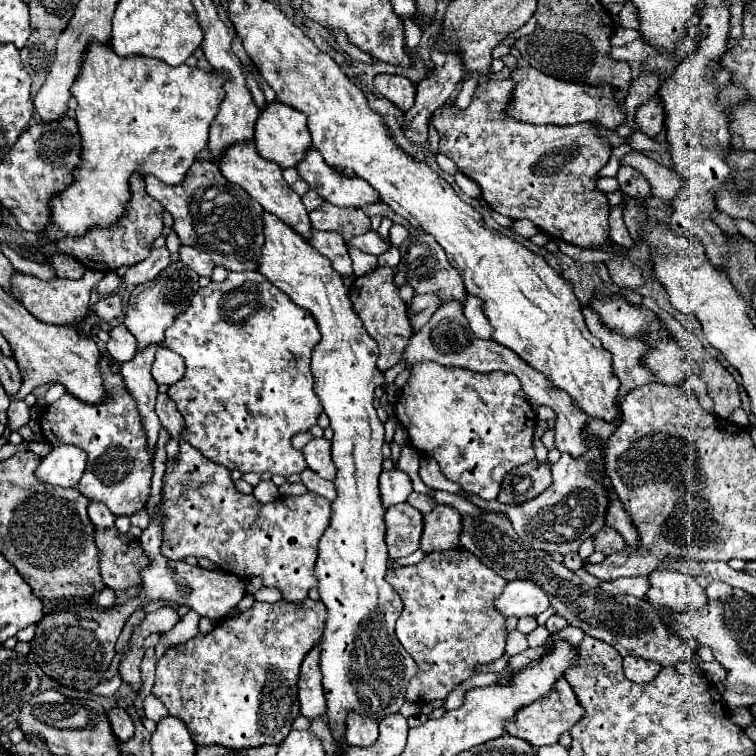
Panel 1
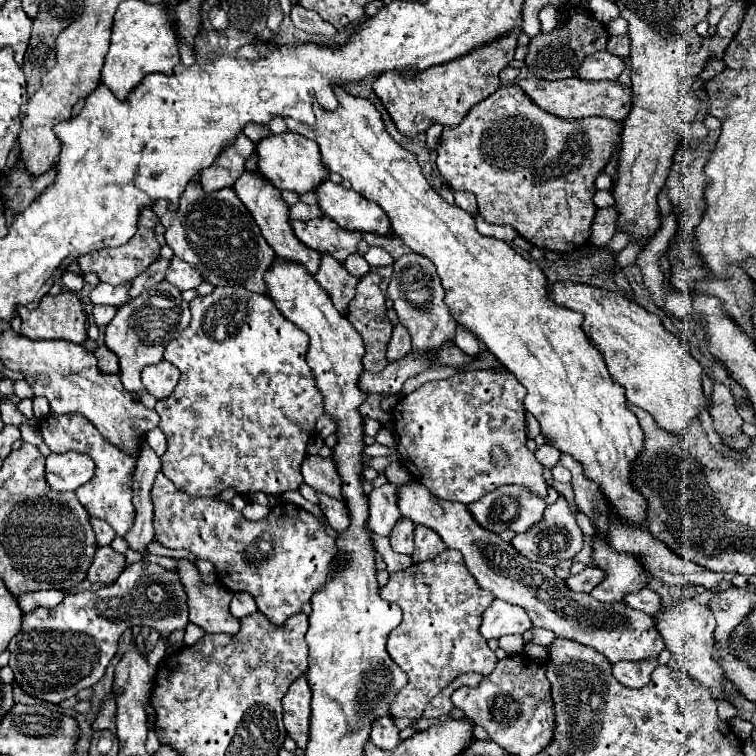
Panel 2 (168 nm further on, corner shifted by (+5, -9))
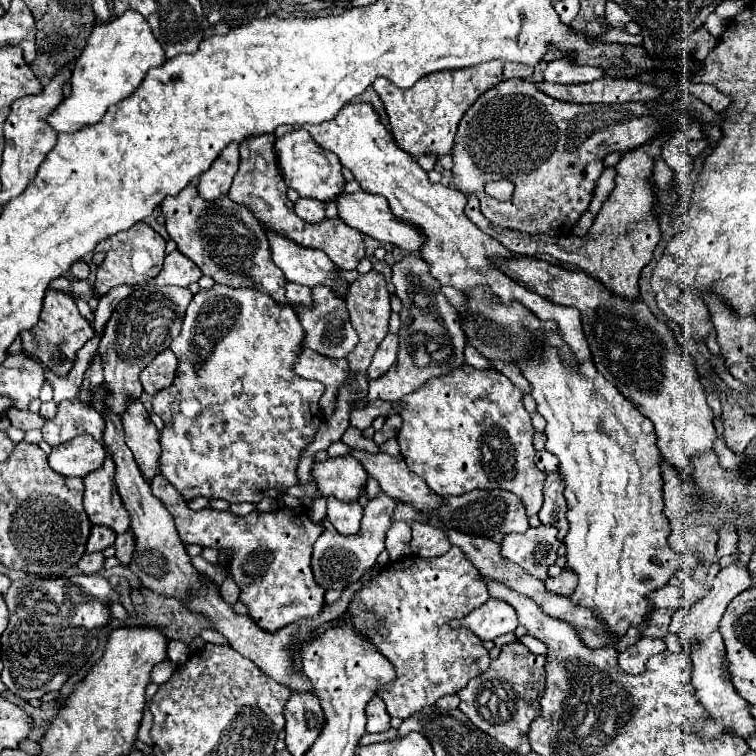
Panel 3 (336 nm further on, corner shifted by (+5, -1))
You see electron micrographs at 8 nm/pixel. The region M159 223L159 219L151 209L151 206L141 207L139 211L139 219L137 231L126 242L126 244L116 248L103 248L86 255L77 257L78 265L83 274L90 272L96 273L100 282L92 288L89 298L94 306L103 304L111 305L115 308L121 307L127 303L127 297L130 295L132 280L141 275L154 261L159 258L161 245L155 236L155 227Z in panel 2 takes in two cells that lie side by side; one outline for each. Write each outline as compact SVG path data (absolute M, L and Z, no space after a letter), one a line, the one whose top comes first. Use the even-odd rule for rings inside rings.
M151 206L141 207L139 211L139 219L137 224L137 231L126 242L126 244L116 248L103 248L99 251L94 251L86 255L77 257L78 265L83 274L90 272L96 273L100 282L108 283L110 285L122 285L128 281L134 280L138 275L147 269L154 261L159 258L161 245L155 236L155 227L159 223L159 219L151 209Z
M132 280L122 285L110 285L108 283L98 283L89 293L89 298L94 306L103 304L111 305L115 308L121 307L127 303L127 297L130 295Z

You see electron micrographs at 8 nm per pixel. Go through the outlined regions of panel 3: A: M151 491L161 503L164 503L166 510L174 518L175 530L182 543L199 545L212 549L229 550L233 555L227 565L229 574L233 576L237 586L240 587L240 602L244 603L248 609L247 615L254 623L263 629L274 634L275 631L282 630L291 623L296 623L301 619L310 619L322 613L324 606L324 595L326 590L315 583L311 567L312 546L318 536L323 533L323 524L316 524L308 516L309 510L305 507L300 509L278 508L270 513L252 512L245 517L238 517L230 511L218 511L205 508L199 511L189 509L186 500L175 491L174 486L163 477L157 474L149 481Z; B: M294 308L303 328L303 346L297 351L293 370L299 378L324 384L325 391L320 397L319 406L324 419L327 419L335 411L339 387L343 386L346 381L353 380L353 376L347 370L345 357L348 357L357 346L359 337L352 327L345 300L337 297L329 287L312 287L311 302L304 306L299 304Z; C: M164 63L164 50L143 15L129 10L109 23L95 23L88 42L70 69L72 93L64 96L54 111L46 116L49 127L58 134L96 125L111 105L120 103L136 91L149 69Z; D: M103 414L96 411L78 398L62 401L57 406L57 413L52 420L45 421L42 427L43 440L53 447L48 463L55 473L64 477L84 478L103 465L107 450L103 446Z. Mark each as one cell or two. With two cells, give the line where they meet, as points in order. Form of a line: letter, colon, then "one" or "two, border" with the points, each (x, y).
A: one
B: two, border (302, 346), (327, 357), (344, 358)
C: one
D: two, border (101, 442), (91, 434), (84, 432), (53, 447)

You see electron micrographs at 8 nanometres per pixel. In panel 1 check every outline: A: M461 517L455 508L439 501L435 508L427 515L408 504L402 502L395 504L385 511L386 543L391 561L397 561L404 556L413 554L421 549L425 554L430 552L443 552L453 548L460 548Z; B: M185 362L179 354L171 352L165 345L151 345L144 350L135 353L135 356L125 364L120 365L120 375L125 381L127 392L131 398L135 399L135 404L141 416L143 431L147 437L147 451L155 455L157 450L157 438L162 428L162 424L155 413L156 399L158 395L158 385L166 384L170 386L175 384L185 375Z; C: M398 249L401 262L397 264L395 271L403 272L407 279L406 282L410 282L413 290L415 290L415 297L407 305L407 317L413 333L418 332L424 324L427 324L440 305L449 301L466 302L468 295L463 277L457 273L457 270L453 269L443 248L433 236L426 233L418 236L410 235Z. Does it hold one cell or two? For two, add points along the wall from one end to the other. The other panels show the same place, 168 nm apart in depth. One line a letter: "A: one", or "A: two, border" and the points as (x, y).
A: two, border (424, 515), (419, 540), (420, 548)
B: two, border (160, 345), (154, 353), (154, 360), (150, 369), (152, 378), (157, 385)
C: two, border (415, 295), (417, 293), (433, 292), (438, 297), (440, 304)

